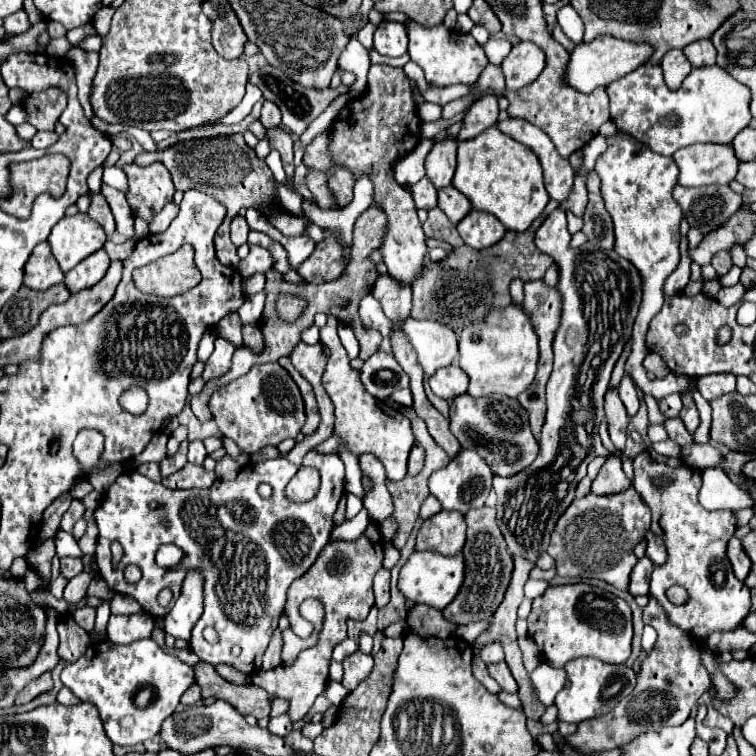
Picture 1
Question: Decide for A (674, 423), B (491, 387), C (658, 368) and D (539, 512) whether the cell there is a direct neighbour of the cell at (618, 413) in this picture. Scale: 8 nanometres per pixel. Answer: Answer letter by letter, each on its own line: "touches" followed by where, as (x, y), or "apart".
A: apart
B: apart
C: apart
D: touches (603, 404)

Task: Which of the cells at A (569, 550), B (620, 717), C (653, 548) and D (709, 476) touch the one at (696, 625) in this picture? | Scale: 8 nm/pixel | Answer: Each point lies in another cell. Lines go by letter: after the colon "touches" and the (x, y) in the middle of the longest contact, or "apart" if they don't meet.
A: touches (641, 496)
B: touches (674, 623)
C: touches (665, 549)
D: touches (704, 506)

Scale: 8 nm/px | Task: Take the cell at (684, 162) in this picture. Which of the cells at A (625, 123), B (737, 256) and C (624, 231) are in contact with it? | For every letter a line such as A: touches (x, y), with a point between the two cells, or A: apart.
A: touches (700, 143)
B: apart
C: touches (678, 168)

